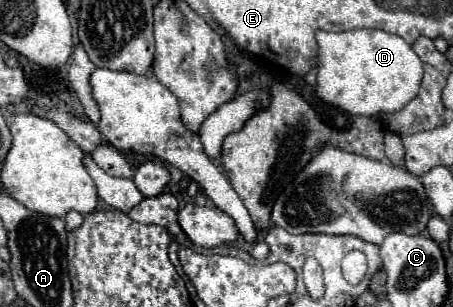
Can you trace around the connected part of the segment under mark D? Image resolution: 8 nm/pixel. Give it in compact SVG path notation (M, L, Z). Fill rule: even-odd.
M357 28L347 32L317 32L319 72L317 94L323 102L351 116L377 116L401 110L411 102L423 78L423 64L411 44L385 30Z

